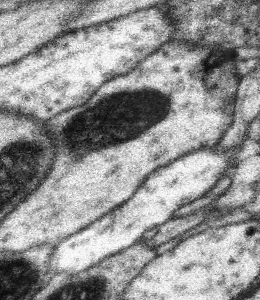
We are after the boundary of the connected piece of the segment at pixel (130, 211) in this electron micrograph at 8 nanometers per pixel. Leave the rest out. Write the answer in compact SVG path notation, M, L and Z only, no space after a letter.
M218 146L204 147L177 158L168 166L160 167L143 183L143 186L134 193L134 196L118 209L111 210L99 221L93 222L79 233L72 234L62 242L55 245L55 251L51 258L51 268L54 274L70 273L78 274L93 266L99 265L105 258L118 254L121 250L130 248L148 232L150 228L162 226L172 220L172 214L206 196L211 188L218 184L224 173L231 166L231 160L238 151L221 151Z

